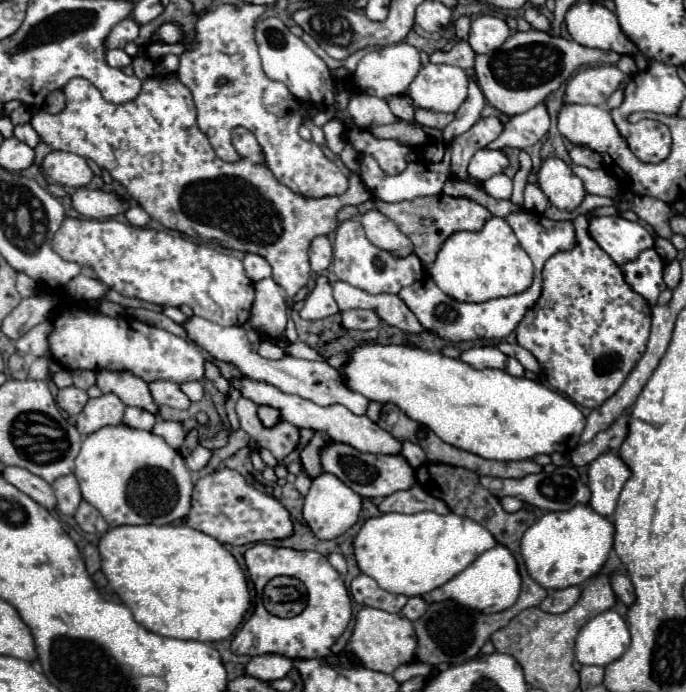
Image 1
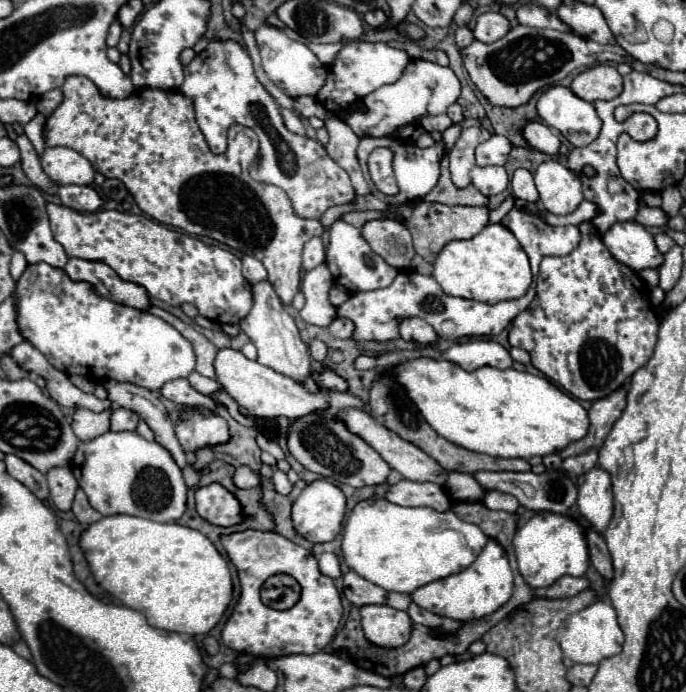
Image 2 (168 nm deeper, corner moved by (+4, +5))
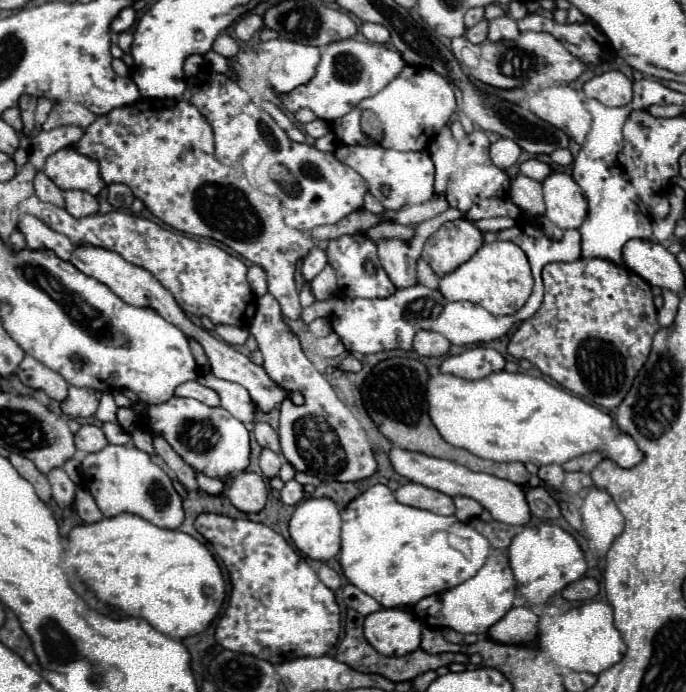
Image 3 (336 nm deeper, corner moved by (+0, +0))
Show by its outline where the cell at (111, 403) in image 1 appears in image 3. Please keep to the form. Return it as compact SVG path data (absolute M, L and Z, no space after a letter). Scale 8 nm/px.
M84 424L76 434L76 448L84 452L100 452L108 444L104 432L98 426Z

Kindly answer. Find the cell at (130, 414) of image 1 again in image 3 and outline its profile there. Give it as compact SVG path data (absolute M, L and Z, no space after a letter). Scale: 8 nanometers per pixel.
M108 422L108 424L102 424L102 432L106 436L106 440L110 444L116 444L116 446L128 446L132 442L130 434L126 434L120 424L114 424L114 422Z

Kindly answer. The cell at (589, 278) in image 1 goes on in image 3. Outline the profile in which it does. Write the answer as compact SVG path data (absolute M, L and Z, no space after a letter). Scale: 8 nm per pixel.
M580 258L580 260L576 260L576 262L568 262L568 264L560 264L560 266L556 266L556 262L546 264L544 270L542 270L542 280L544 280L544 302L542 302L540 310L538 310L532 318L524 320L524 322L520 324L520 328L516 330L516 334L510 338L510 342L508 342L508 354L514 356L514 358L518 358L518 360L520 360L520 358L530 360L536 368L540 368L542 374L550 376L550 378L556 380L560 386L564 386L566 390L570 390L570 392L574 392L574 394L590 400L592 404L598 404L598 406L604 406L604 408L616 408L616 406L624 400L624 396L628 394L628 390L630 390L630 386L632 386L632 380L636 378L638 370L644 366L644 362L646 362L646 358L648 358L648 354L650 354L652 338L654 338L654 334L660 330L660 324L658 324L658 320L656 320L656 308L654 308L654 302L652 302L650 284L648 284L646 280L642 280L636 272L624 270L624 268L616 266L616 264L612 264L610 260L598 260L598 258L594 258L594 260Z

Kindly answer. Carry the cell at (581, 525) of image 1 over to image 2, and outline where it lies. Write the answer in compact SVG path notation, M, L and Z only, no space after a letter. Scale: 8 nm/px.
M538 513L526 521L514 537L514 549L518 559L518 569L530 587L550 587L556 579L564 575L584 577L590 561L590 551L586 543L586 529L578 519L558 513Z

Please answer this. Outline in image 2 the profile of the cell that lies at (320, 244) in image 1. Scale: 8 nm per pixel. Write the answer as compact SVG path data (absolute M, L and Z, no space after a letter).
M312 237L306 245L304 245L304 255L302 255L302 265L306 271L314 269L316 265L324 263L326 257L326 249L324 249L324 241L320 237Z

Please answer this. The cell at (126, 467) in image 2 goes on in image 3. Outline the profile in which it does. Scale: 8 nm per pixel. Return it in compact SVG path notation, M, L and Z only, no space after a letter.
M112 446L88 454L82 460L84 480L82 484L92 492L98 508L104 516L118 516L122 512L138 514L160 528L178 528L184 520L182 500L176 494L168 474L158 468L150 456L134 446Z

